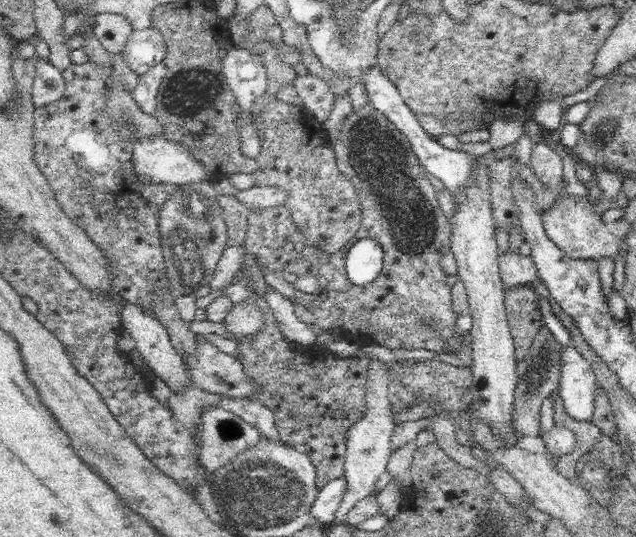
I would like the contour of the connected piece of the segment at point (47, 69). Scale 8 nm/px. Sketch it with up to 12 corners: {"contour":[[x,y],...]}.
{"contour":[[36,54],[31,88],[34,106],[65,91],[63,71]]}

